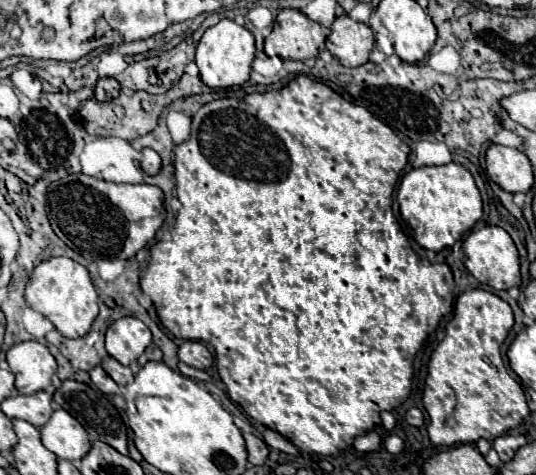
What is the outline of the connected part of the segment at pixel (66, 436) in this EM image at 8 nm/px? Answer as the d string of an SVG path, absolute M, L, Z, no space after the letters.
M57 409L51 419L41 427L43 445L59 459L83 459L91 443L83 425L63 409Z

